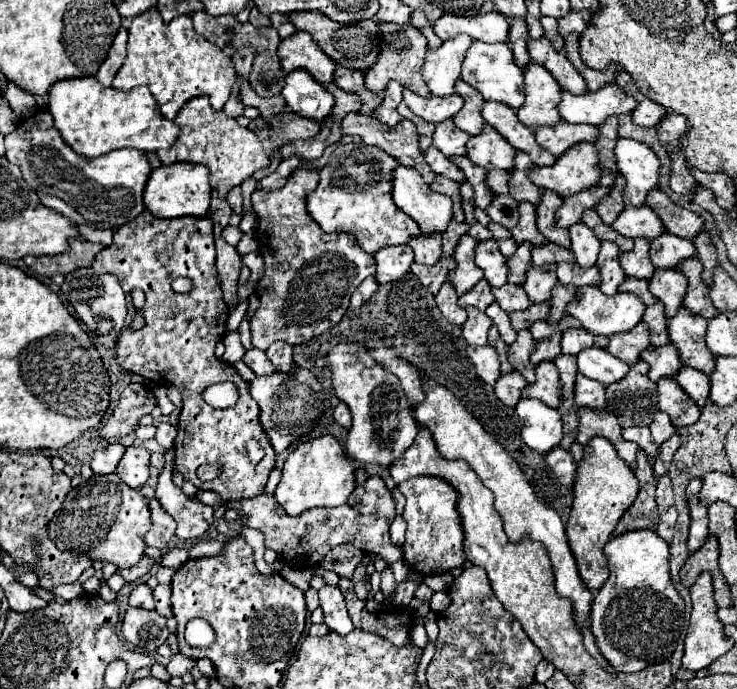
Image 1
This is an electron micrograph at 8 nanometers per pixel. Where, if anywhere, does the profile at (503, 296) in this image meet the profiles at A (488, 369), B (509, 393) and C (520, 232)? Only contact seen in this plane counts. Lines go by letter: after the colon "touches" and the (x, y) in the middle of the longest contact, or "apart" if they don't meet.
A: apart
B: apart
C: apart

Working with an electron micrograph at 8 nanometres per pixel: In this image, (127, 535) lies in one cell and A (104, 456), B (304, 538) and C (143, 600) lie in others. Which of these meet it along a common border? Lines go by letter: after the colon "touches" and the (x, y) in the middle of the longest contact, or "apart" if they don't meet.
A: touches (105, 474)
B: apart
C: apart

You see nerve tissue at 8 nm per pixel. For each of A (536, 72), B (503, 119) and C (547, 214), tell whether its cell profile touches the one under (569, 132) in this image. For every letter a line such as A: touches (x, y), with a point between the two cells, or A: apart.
A: touches (548, 126)
B: touches (543, 147)
C: apart

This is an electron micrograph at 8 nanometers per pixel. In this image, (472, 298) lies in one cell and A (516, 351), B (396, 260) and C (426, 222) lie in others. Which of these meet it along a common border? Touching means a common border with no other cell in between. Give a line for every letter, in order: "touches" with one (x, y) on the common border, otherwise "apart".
A: apart
B: apart
C: apart

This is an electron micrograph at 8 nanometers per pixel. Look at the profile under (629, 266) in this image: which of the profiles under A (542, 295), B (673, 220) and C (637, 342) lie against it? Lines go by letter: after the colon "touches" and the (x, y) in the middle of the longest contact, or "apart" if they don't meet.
A: apart
B: apart
C: apart

